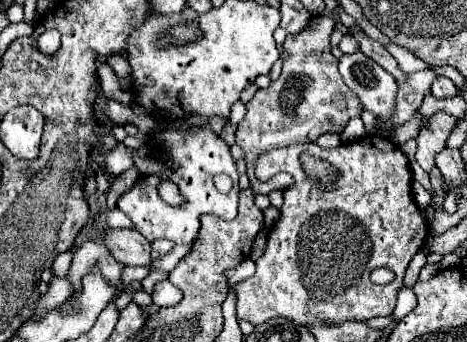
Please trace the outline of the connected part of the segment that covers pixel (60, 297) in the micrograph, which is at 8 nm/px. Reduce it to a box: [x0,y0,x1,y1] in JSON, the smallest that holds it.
[34,275,74,315]

